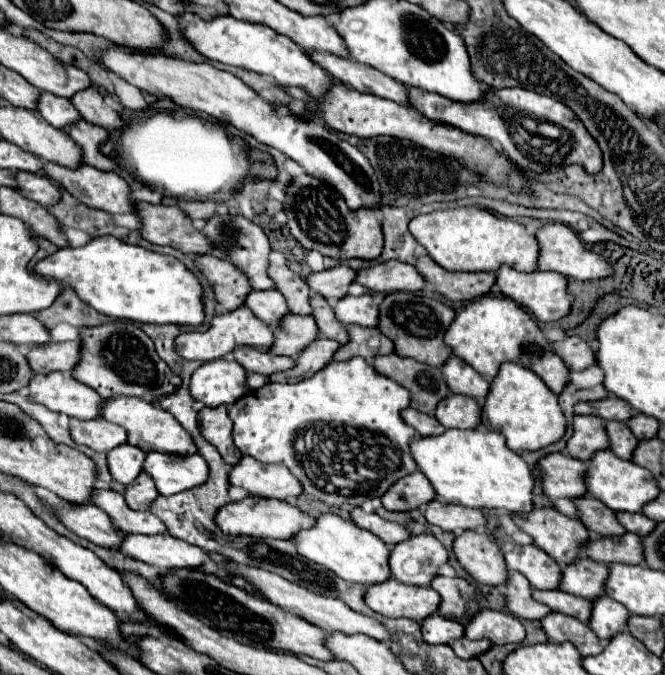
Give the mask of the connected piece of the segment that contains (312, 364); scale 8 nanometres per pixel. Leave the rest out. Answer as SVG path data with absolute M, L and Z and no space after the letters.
M318 338L306 348L300 358L296 360L296 368L290 368L288 372L276 372L270 376L270 382L298 382L302 378L314 376L318 370L322 370L326 364L332 362L336 350L340 344L336 340Z

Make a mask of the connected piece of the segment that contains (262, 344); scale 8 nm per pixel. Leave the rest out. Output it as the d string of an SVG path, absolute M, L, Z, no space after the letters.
M246 306L236 310L236 312L228 312L228 314L218 314L212 320L212 328L206 332L186 332L180 334L176 338L176 352L182 358L188 360L202 360L202 362L212 362L218 360L222 356L226 356L228 352L232 352L236 346L252 346L252 348L260 348L260 350L270 350L274 342L274 332L268 324L264 324L262 320L258 320Z

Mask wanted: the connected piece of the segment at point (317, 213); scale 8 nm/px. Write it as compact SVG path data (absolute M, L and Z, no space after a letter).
M298 176L298 180L288 186L284 212L288 216L288 228L292 236L304 250L318 250L322 256L330 256L336 260L374 260L382 254L384 240L376 214L368 208L350 210L344 204L344 198L332 186L326 186L312 176Z

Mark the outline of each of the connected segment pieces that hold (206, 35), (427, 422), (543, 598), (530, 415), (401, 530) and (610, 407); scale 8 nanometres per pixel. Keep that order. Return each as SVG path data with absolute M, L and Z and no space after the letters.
M184 14L178 16L178 26L182 36L188 40L188 44L204 58L272 76L280 86L304 88L312 98L324 96L334 82L328 76L328 72L324 72L318 64L312 64L312 60L308 60L308 56L302 52L300 46L296 46L286 36L276 34L268 26L240 22L230 14L216 16L212 20L202 20L196 14Z
M406 408L402 412L402 418L406 420L406 424L410 424L420 436L438 436L440 432L444 432L446 428L442 424L438 424L438 420L434 416L422 414L414 408Z
M534 590L534 600L550 606L554 612L560 612L560 614L566 614L566 616L572 616L572 618L578 618L584 624L590 622L590 614L592 614L592 602L590 600L572 596L572 594L562 592L562 590L556 590L556 592Z
M504 362L498 376L492 380L484 400L482 424L488 430L504 434L508 448L518 454L546 448L566 434L566 418L558 406L558 396L552 394L532 370L514 362Z
M354 508L354 510L350 510L350 514L352 514L352 520L360 528L376 534L386 544L400 544L412 536L406 526L396 524L396 522L388 522L388 520L380 518L378 514L366 514L362 508Z
M606 398L606 400L598 400L598 402L580 402L580 404L576 404L574 410L576 410L576 414L590 414L590 416L600 416L604 420L618 420L618 422L626 422L636 414L636 410L620 398Z

